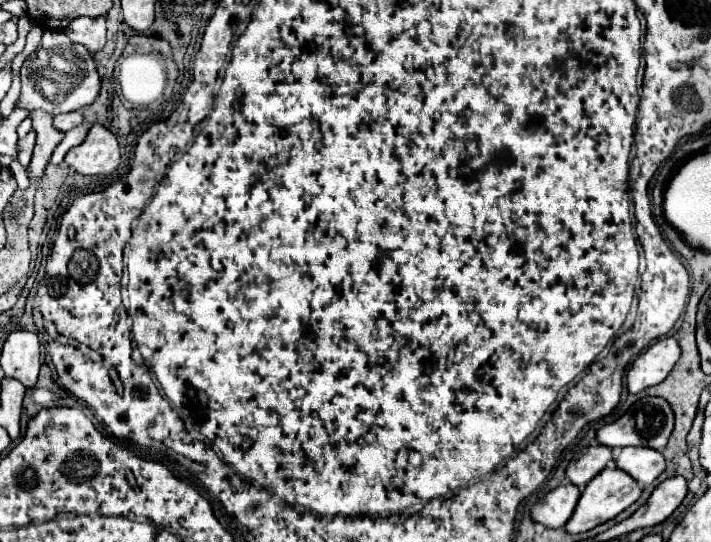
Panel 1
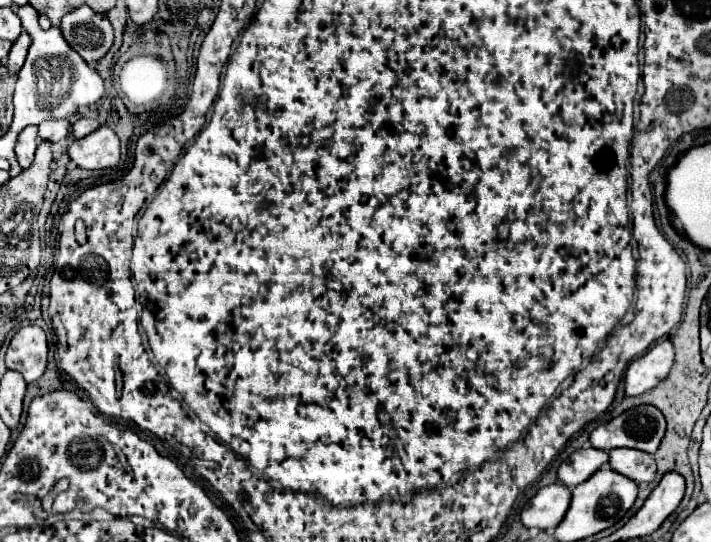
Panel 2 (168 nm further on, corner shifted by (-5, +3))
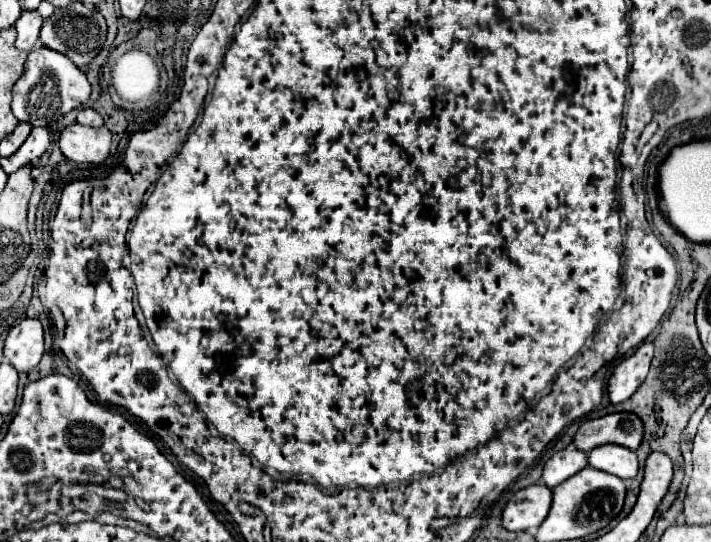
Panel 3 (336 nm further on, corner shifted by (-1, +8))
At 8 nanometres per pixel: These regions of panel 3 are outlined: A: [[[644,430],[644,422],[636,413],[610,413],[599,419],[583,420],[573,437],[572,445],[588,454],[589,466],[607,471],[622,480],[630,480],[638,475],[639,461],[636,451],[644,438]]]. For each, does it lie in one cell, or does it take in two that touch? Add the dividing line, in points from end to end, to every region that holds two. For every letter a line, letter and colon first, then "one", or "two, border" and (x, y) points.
A: two, border (635, 452), (627, 446), (607, 443), (595, 446), (586, 453)

